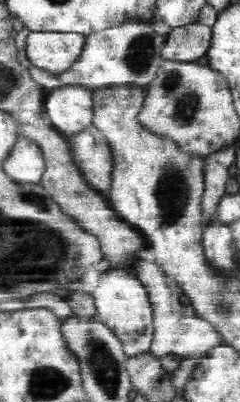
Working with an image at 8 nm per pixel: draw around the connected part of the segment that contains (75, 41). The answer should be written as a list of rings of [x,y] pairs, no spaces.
[[[28,31],[24,45],[32,66],[56,73],[76,62],[84,44],[85,36],[81,34]]]

